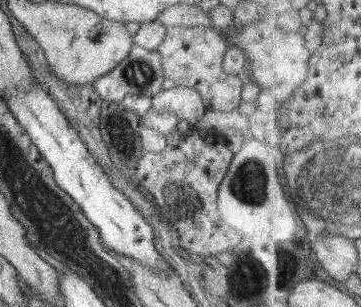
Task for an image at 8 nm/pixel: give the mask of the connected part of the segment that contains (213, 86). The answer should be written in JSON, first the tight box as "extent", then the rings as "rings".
{"extent":[156,27,241,96],"rings":[[[173,27],[156,48],[163,62],[165,77],[173,79],[181,87],[198,90],[202,96],[207,94],[239,94],[241,82],[238,76],[230,75],[222,68],[222,60],[227,52],[227,44],[219,29],[211,27]]]}

